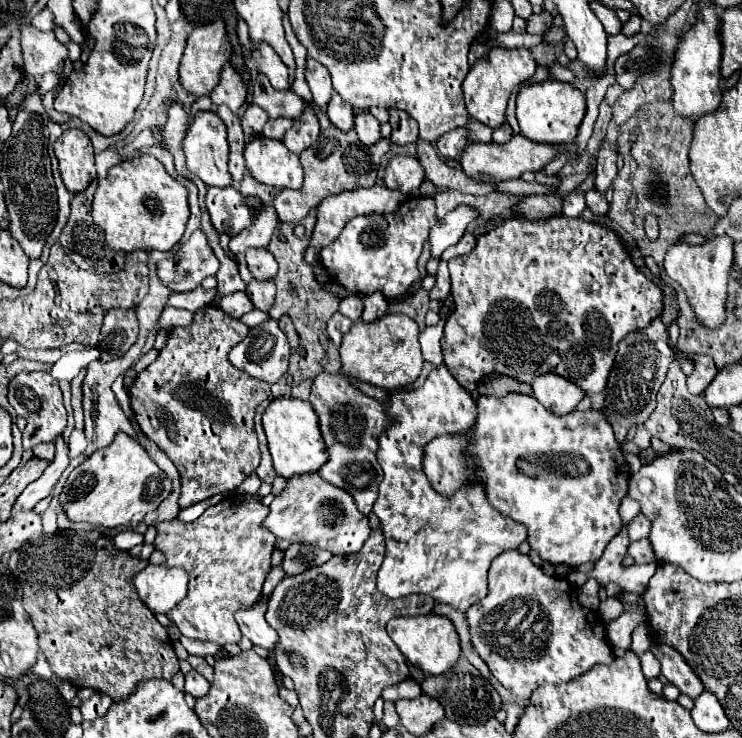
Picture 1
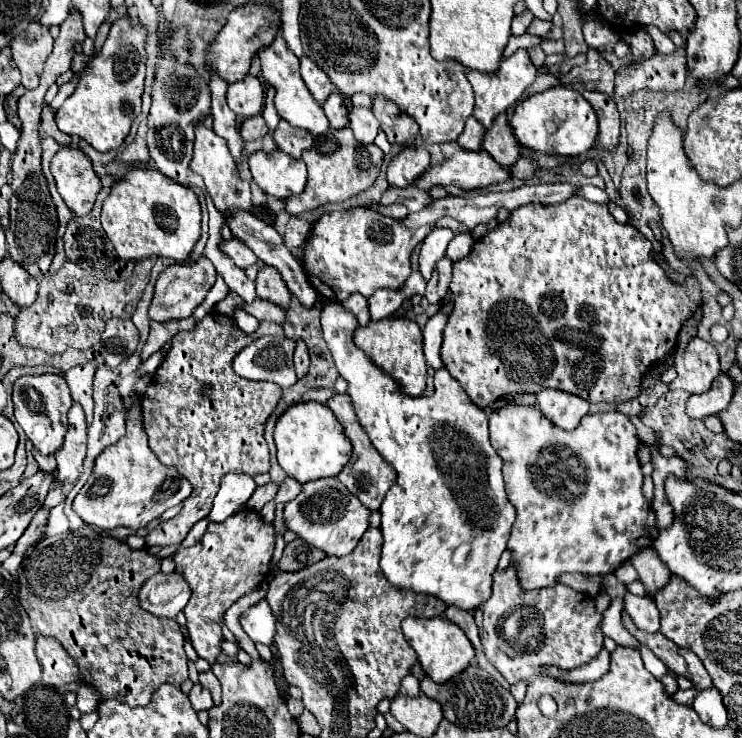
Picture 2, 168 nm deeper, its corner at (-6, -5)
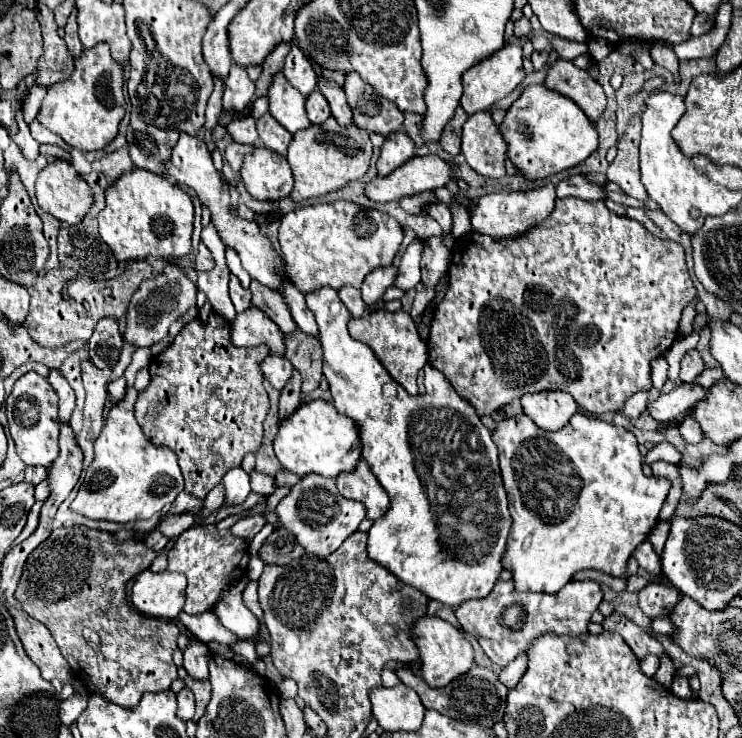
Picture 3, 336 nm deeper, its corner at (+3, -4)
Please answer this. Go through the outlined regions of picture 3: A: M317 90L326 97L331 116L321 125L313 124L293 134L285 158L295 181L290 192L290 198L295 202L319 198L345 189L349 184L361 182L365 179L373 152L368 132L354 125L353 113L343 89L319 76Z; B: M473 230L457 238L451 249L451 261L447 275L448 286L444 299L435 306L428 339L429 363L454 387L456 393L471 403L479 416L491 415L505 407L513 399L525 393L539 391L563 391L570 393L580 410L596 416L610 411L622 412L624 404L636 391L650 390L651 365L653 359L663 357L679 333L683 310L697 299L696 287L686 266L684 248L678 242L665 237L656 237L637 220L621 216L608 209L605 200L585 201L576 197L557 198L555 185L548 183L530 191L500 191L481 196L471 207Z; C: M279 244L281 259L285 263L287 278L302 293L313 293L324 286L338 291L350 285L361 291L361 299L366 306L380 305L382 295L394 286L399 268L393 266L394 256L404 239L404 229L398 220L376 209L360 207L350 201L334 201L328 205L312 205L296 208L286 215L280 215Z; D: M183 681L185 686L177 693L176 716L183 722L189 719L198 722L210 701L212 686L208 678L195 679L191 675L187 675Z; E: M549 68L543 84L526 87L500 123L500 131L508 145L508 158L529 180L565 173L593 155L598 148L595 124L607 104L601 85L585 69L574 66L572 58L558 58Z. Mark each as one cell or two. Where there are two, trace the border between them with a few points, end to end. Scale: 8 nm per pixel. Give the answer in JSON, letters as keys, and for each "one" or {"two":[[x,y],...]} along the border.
{"A":{"two":[[330,116],[343,126],[353,125]]},"B":{"two":[[556,197],[553,208],[545,219],[530,226],[518,236],[493,238],[472,230]]},"C":{"two":[[392,266],[375,267],[362,280],[360,288]]},"D":{"two":[[185,685],[194,698],[193,719]]},"E":{"two":[[542,84],[567,96],[595,123]]}}

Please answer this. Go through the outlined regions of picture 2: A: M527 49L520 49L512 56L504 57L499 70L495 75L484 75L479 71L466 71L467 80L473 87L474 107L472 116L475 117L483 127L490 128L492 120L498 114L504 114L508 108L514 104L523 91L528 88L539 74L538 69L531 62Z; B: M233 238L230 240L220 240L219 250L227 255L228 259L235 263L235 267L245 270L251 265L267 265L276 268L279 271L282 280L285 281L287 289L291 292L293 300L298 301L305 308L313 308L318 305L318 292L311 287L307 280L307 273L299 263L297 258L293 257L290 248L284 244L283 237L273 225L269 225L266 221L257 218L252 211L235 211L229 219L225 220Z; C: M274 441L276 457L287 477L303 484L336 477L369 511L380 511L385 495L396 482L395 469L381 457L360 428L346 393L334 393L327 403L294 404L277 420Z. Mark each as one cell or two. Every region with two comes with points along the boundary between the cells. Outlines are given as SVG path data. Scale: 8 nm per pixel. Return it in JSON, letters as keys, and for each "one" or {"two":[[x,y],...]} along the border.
{"A":"one","B":{"two":[[233,237],[236,237],[249,248],[259,263]]},"C":{"two":[[326,403],[339,421],[344,434],[351,444],[349,461],[336,477]]}}

